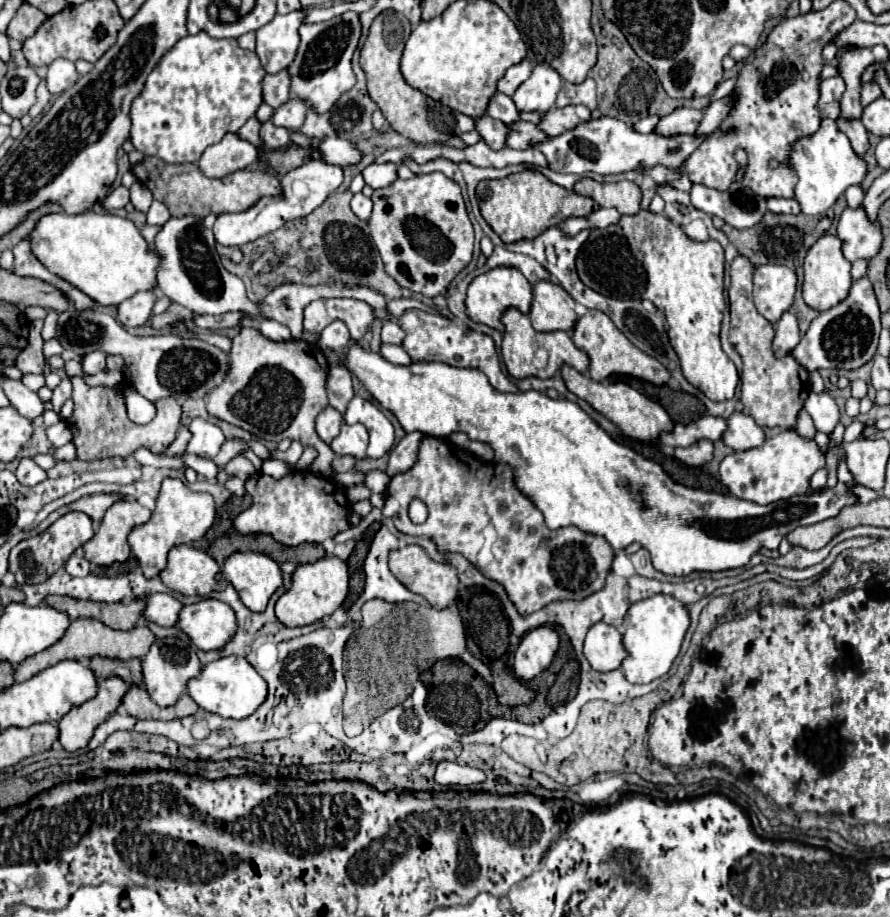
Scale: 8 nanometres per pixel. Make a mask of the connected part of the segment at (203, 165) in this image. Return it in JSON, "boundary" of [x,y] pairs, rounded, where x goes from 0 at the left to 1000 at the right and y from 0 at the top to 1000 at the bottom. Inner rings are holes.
{"boundary":[[[254,146],[245,157],[234,159],[225,174],[222,183],[234,194],[252,194],[261,188],[283,181],[288,174],[288,159],[270,153],[265,146]]]}

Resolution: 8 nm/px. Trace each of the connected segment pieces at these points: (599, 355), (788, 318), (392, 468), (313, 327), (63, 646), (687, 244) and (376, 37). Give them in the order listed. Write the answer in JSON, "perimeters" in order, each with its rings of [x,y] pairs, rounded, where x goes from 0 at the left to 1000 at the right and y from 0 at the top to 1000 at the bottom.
{"perimeters":[[[[661,338],[654,347],[649,347],[645,360],[643,360],[643,371],[645,375],[656,382],[661,386],[663,399],[661,399],[661,410],[665,414],[679,414],[685,408],[706,408],[706,410],[715,410],[721,414],[728,414],[733,419],[748,419],[753,408],[751,403],[733,388],[724,386],[721,382],[717,382],[690,353],[688,349],[674,340],[674,338]]],[[[881,340],[879,347],[870,353],[870,373],[867,373],[867,382],[874,390],[888,386],[894,375],[899,373],[899,360],[897,360],[897,349],[888,342],[888,340]]],[[[461,471],[447,482],[447,486],[438,493],[438,499],[436,499],[436,510],[434,510],[436,519],[445,519],[465,508],[467,499],[470,499],[470,489],[472,489],[472,482],[476,475],[479,473],[474,473],[474,471]]],[[[360,325],[348,329],[342,336],[342,360],[346,362],[362,362],[373,349],[389,351],[393,366],[404,371],[411,360],[416,358],[420,342],[418,336],[398,325]]],[[[88,674],[79,678],[72,694],[63,702],[58,702],[54,709],[47,709],[45,713],[38,713],[36,718],[29,718],[27,722],[16,724],[16,742],[27,744],[36,739],[36,735],[43,735],[45,731],[61,726],[63,722],[70,722],[70,720],[99,720],[103,715],[135,718],[135,720],[162,718],[162,713],[169,709],[173,698],[175,694],[166,687],[166,683],[151,683],[146,687],[126,687],[106,674]]],[[[719,229],[715,236],[699,236],[692,246],[688,244],[679,251],[665,251],[656,270],[658,270],[656,279],[647,284],[647,288],[654,290],[654,294],[649,294],[652,305],[661,314],[685,325],[733,327],[735,334],[742,340],[746,340],[748,351],[753,353],[751,366],[755,379],[764,390],[769,412],[802,438],[822,434],[829,421],[829,403],[809,377],[809,351],[816,336],[811,268],[804,262],[796,262],[796,264],[775,262],[766,253],[766,249],[760,246],[748,236],[733,233],[730,229]]],[[[431,11],[420,20],[416,37],[404,55],[404,72],[413,85],[413,100],[447,146],[465,153],[467,157],[499,157],[510,146],[510,122],[503,116],[481,107],[472,98],[463,96],[454,87],[449,79],[449,61],[458,39],[461,24],[458,20],[454,20],[454,15]]]]}

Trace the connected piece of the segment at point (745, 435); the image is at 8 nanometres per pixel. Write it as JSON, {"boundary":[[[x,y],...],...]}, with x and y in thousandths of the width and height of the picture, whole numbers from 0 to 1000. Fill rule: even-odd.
{"boundary":[[[825,449],[818,456],[818,467],[811,473],[811,482],[822,491],[840,491],[858,484],[858,469],[838,451]]]}

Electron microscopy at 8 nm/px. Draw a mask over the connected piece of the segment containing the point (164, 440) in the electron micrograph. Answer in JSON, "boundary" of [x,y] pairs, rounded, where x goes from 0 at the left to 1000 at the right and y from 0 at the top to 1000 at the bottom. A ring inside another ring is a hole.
{"boundary":[[[81,410],[81,436],[83,436],[83,451],[81,462],[76,462],[81,471],[81,482],[85,484],[88,499],[90,502],[112,502],[112,499],[126,499],[126,497],[146,497],[155,489],[166,489],[171,493],[184,493],[198,478],[202,467],[202,454],[204,443],[196,434],[180,434],[173,438],[175,454],[164,465],[151,462],[142,454],[142,438],[139,430],[130,423],[119,421],[99,421],[94,417],[94,410]]]}

